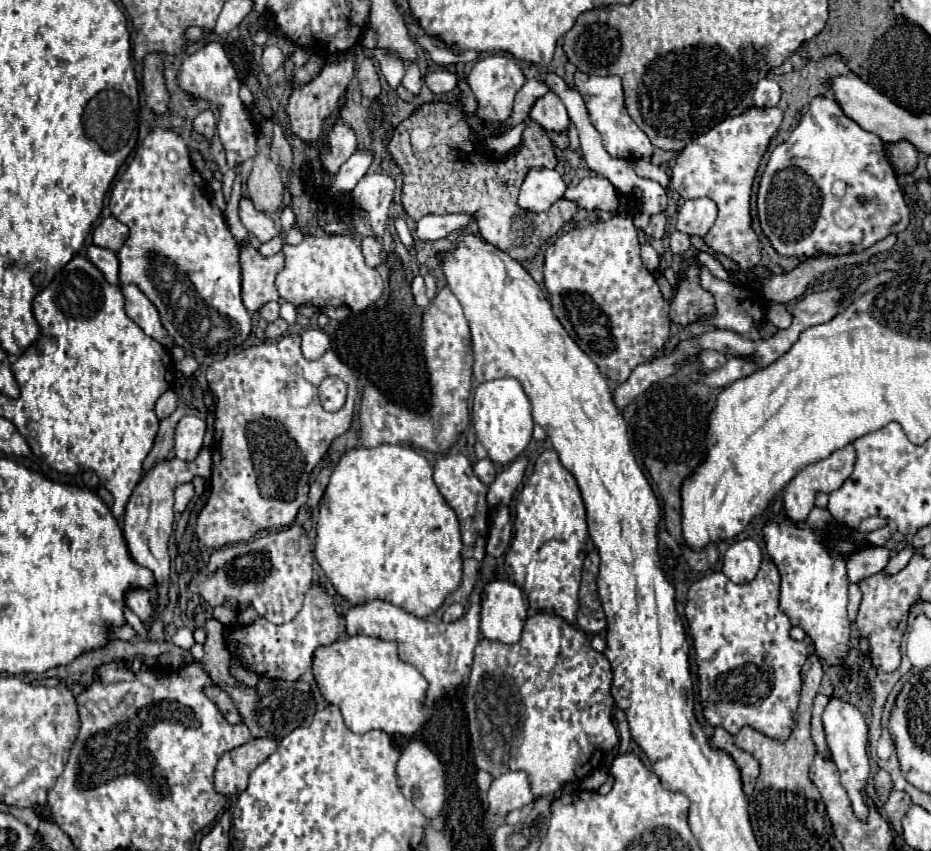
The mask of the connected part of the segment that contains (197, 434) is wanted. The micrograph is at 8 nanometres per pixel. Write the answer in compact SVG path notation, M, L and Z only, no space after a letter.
M184 416L176 426L176 442L174 454L180 460L192 462L204 446L206 424L196 416Z

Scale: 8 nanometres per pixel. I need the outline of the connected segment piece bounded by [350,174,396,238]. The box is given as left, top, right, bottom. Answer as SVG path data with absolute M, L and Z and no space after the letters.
M368 174L364 176L356 188L350 192L352 202L368 212L370 226L376 238L380 238L388 224L388 206L392 202L392 194L396 190L396 182L386 174Z

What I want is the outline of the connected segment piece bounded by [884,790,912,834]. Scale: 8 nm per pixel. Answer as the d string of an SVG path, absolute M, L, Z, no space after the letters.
M892 790L888 802L884 804L884 812L886 812L886 816L888 816L888 820L890 820L890 824L892 824L896 834L902 834L900 820L902 820L902 816L906 814L906 810L910 806L912 806L910 796L906 792L898 792L898 790Z

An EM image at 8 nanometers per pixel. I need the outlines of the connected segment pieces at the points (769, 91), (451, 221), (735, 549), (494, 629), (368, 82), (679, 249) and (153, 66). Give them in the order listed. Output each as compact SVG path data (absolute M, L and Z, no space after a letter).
M764 78L756 84L756 90L754 90L754 104L758 108L770 108L770 106L776 106L780 100L780 86L776 80L770 80L770 78Z
M446 214L446 216L424 216L422 220L416 222L416 236L420 240L438 240L448 236L450 232L458 232L466 228L472 222L468 214Z
M750 538L738 540L724 554L722 572L736 584L746 584L756 576L760 568L760 560L762 560L762 552L754 540Z
M494 578L484 586L480 606L480 630L486 638L504 644L516 644L520 640L528 604L516 584L502 578Z
M364 58L364 62L358 66L358 82L360 82L360 90L366 98L376 98L382 92L374 62L370 58Z
M674 230L674 232L670 234L670 250L672 250L674 254L684 254L688 248L690 248L690 236L684 234L684 232Z
M156 52L146 54L144 70L142 70L142 86L146 94L146 106L156 114L164 114L168 108L168 90L164 86L164 64Z

